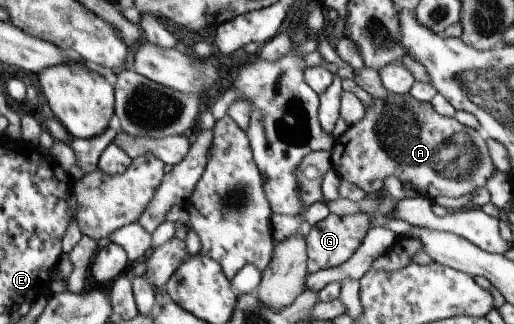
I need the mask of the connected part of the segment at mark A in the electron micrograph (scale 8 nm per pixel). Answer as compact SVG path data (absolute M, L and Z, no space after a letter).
M391 93L384 100L373 99L374 106L365 109L364 117L333 139L333 145L328 150L329 159L332 170L340 179L357 186L365 195L375 197L383 193L382 180L392 174L401 183L412 185L420 196L431 202L437 196L450 199L470 196L478 186L486 184L496 169L490 162L485 136L480 131L460 124L454 117L438 115L429 102L418 101L414 97L404 100Z

